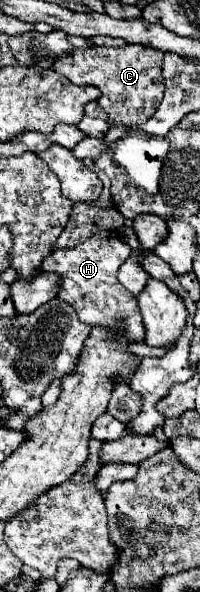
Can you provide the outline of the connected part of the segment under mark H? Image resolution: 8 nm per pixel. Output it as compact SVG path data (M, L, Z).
M102 230L84 240L82 244L66 250L54 250L44 262L42 270L56 272L62 278L58 298L68 302L78 318L88 326L102 326L112 330L116 342L138 342L144 340L144 326L136 298L130 296L124 286L120 286L116 272L130 256L130 246L114 230Z

